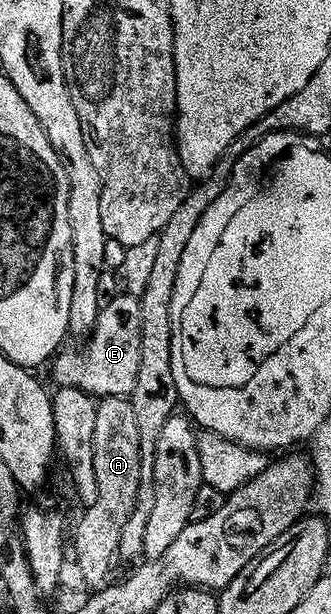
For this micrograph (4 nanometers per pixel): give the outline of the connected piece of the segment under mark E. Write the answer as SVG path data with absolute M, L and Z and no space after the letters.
M128 292L110 297L102 305L101 315L93 329L92 338L84 343L85 350L56 355L53 378L58 387L79 388L94 398L129 398L139 383L143 364L143 308L140 297Z

